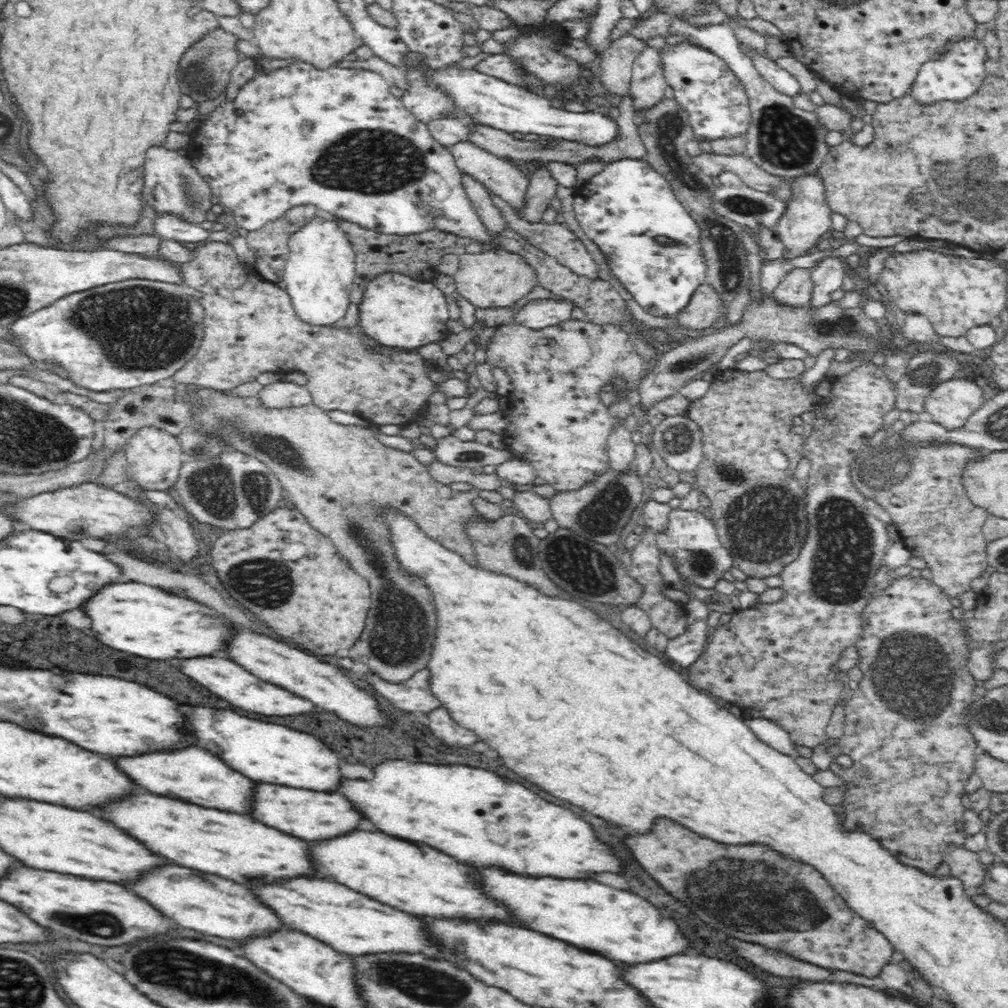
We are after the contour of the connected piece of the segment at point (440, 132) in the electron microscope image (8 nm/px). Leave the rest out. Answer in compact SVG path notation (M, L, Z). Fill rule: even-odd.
M462 115L460 118L448 118L430 120L427 124L428 131L434 140L449 149L454 144L460 144L467 140L470 128L476 123L469 116Z

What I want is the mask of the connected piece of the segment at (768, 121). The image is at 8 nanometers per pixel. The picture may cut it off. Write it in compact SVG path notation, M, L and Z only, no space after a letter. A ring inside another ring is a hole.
M658 12L654 16L638 22L628 33L636 35L646 42L652 36L676 34L686 38L690 43L705 46L720 56L730 69L742 79L746 93L750 97L752 121L745 138L743 154L762 170L776 176L794 179L819 172L832 147L826 139L831 130L823 124L821 116L815 110L808 111L797 108L794 106L795 97L781 93L774 85L760 76L760 73L752 65L752 61L748 61L742 55L738 40L733 32L733 26L719 25L694 29L694 27L682 23L675 16Z

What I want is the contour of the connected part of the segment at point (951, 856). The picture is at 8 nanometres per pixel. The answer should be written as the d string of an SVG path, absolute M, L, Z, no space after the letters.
M962 846L946 848L943 861L949 866L951 876L963 884L964 890L973 894L976 888L984 886L986 866L980 861L978 854Z

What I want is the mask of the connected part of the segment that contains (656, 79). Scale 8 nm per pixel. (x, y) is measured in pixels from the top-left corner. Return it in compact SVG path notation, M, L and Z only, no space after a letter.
M647 48L635 61L629 92L632 110L635 114L648 112L654 106L658 106L660 100L664 100L664 90L667 82L663 75L660 54L656 48Z

